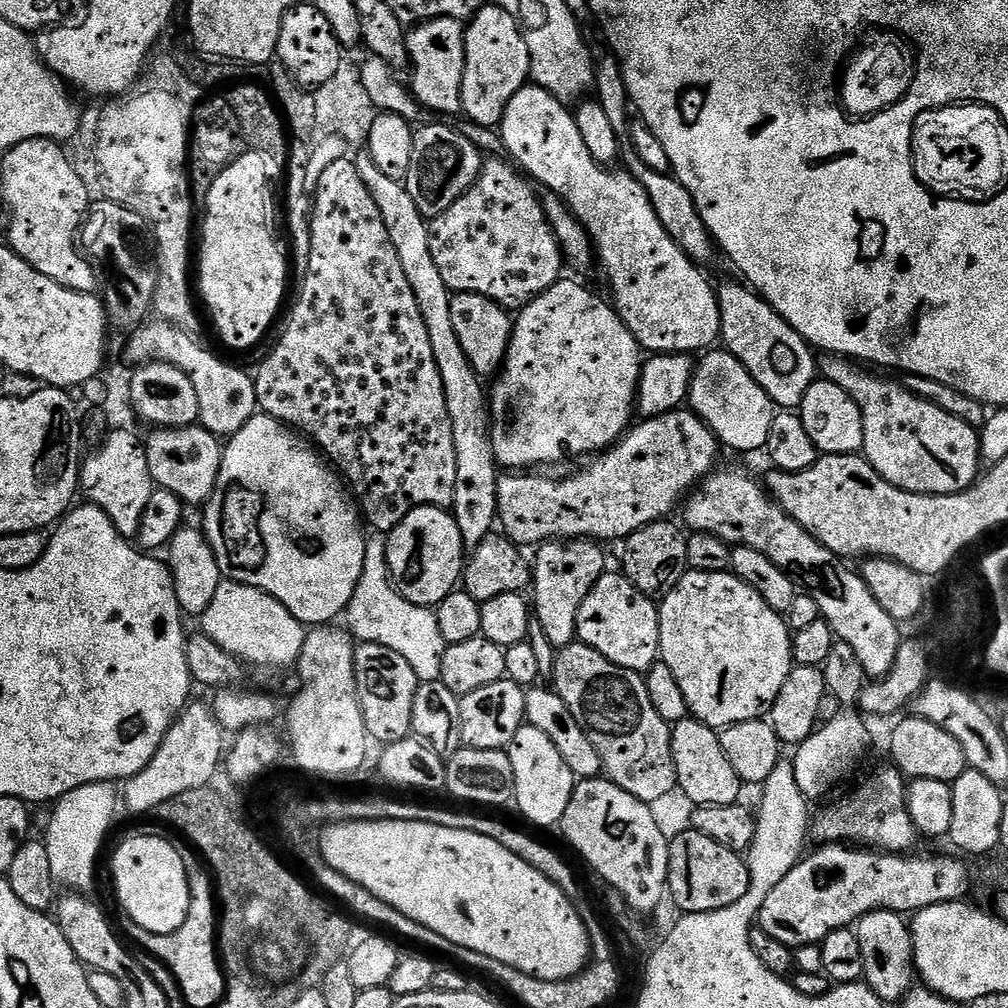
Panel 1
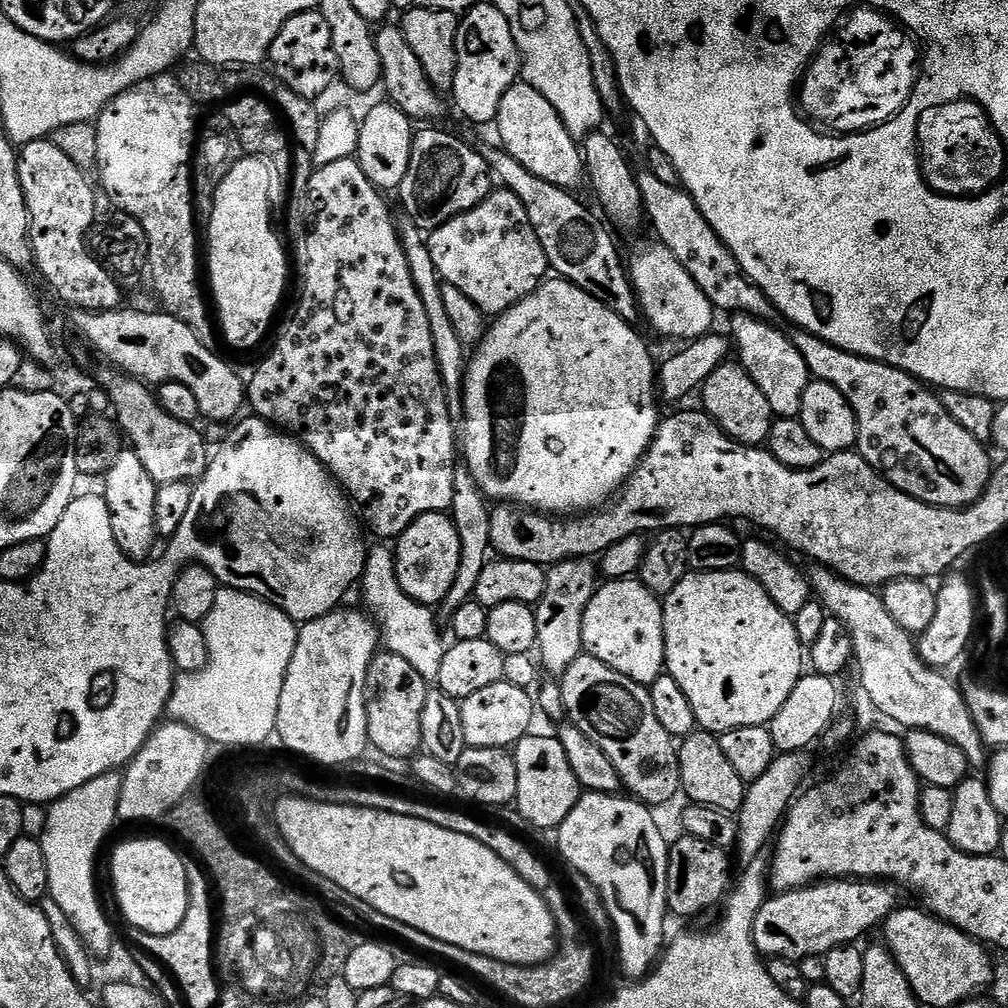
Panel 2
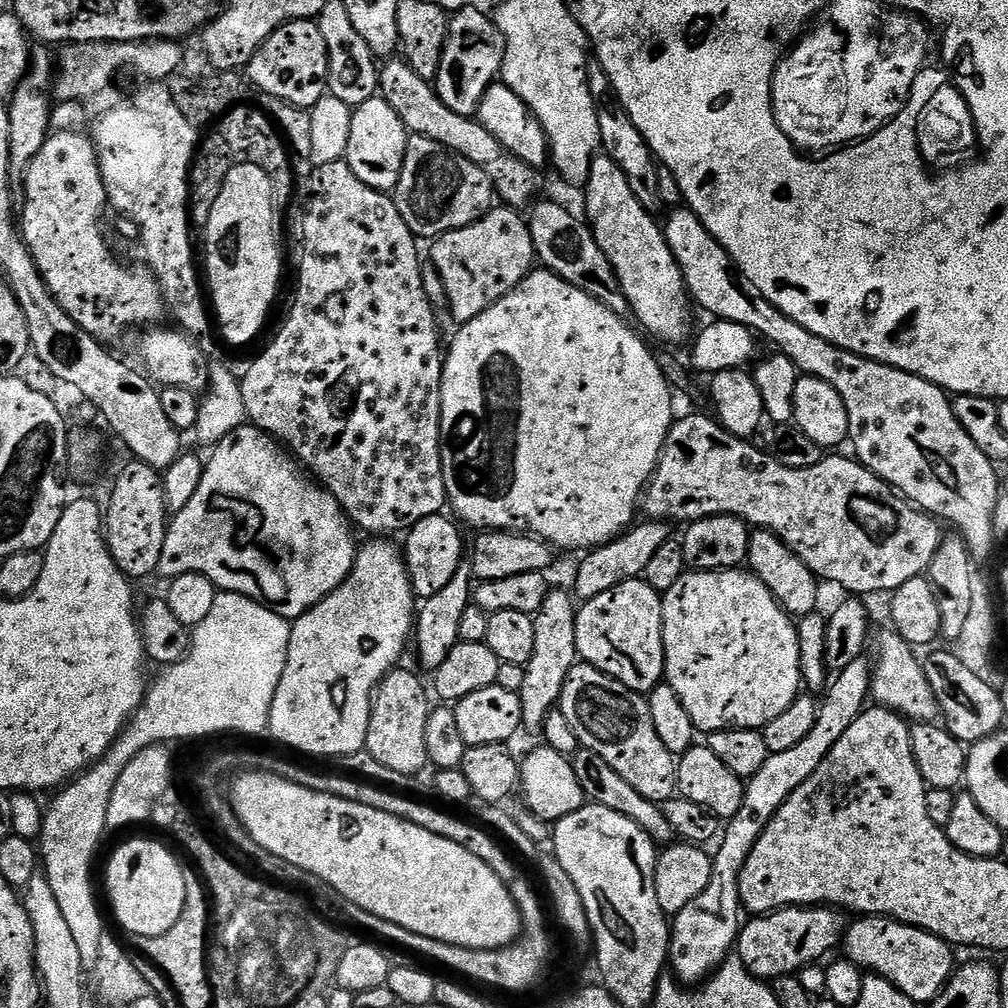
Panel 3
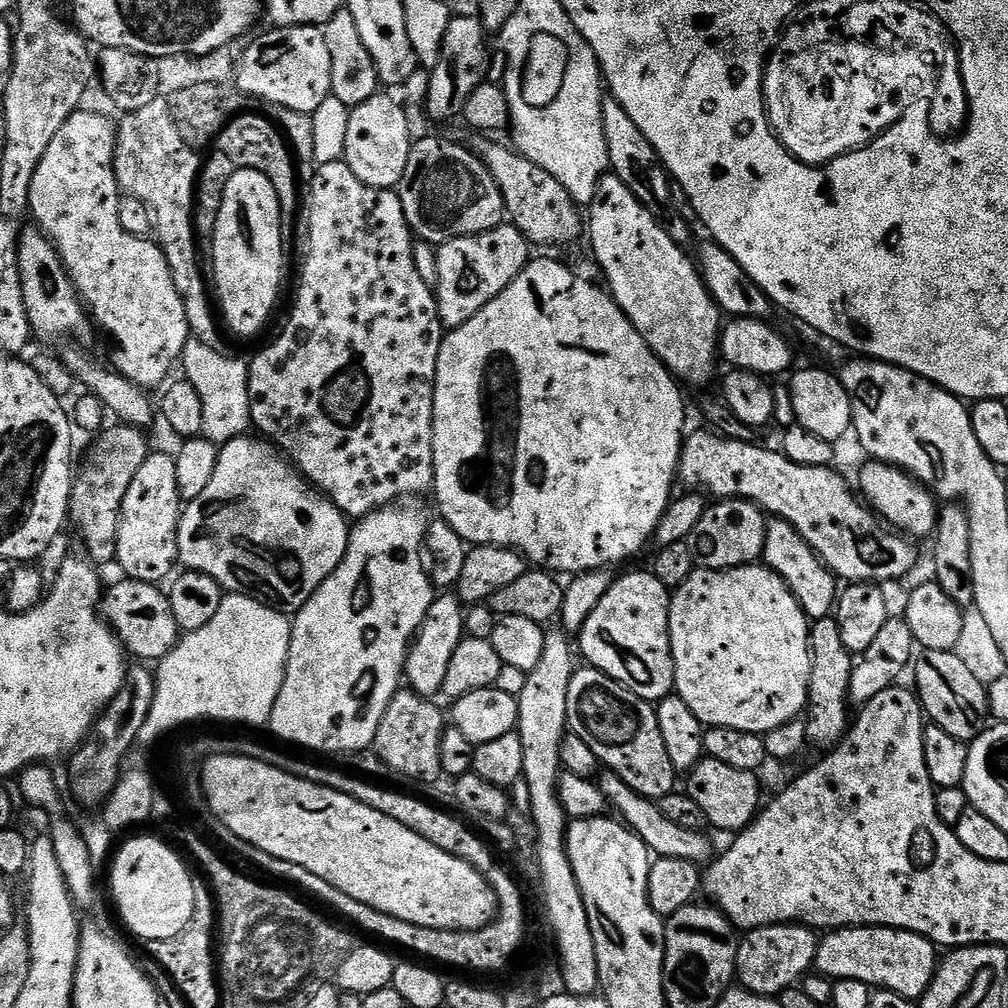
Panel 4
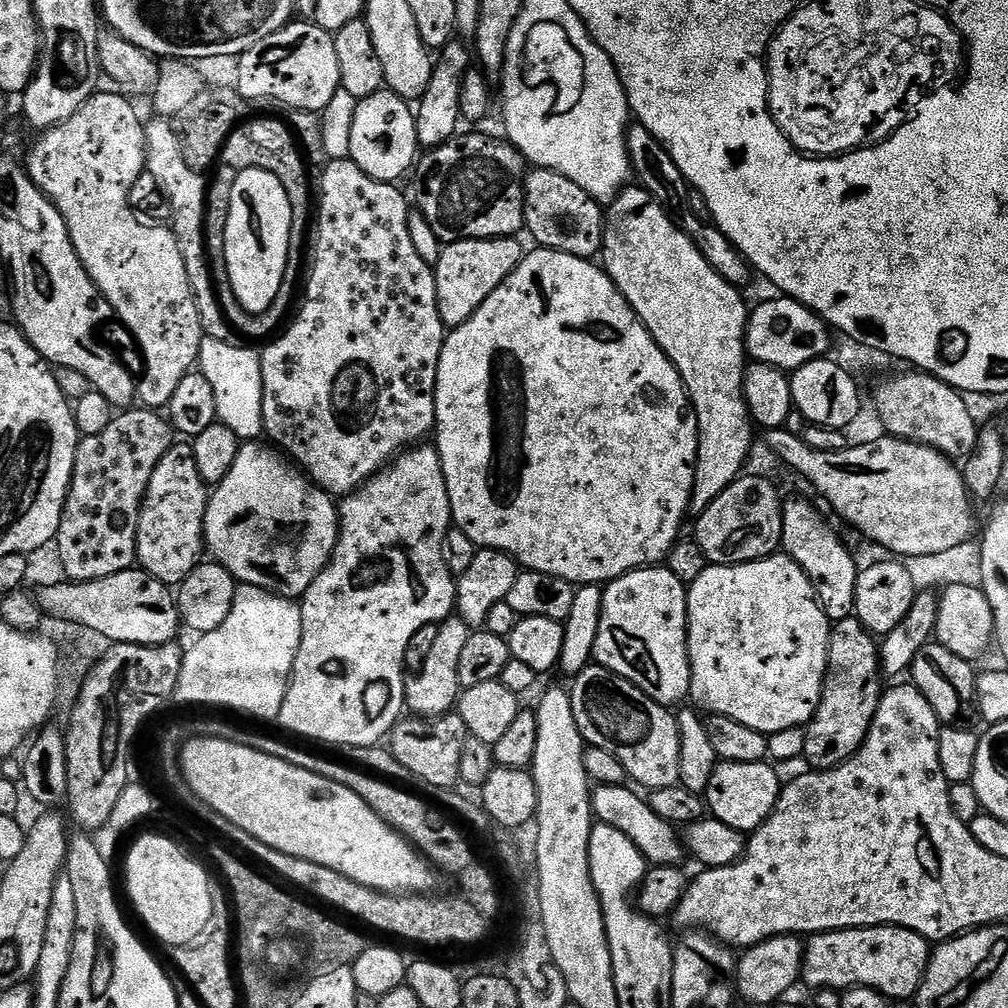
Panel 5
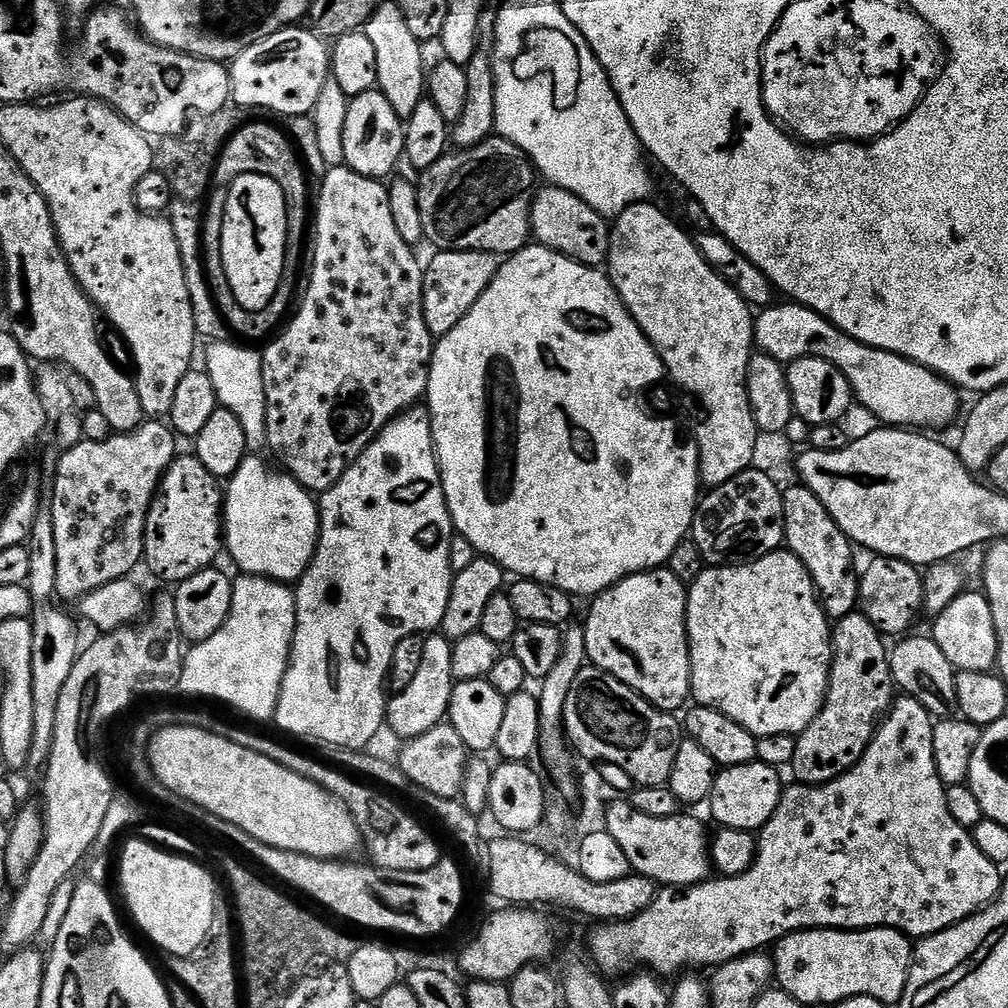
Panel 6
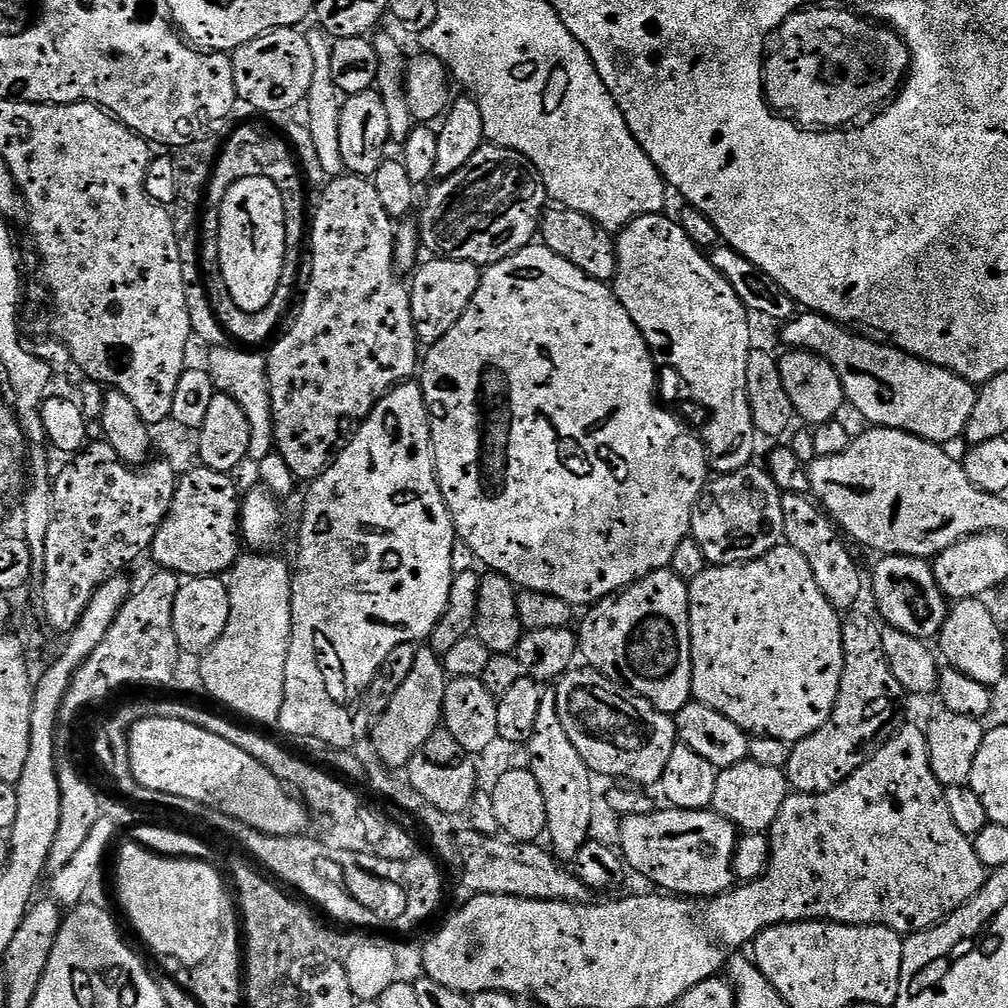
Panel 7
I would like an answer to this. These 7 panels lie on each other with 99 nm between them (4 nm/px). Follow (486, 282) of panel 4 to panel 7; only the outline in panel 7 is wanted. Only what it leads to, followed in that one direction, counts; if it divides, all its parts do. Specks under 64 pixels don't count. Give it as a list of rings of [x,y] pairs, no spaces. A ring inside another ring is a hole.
[[[447,258],[428,259],[432,260],[426,261],[427,259],[425,259],[411,273],[408,290],[410,314],[414,314],[414,330],[421,345],[424,346],[437,344],[456,325],[458,318],[462,318],[462,314],[466,314],[466,306],[470,306],[482,275],[481,265],[474,262]]]

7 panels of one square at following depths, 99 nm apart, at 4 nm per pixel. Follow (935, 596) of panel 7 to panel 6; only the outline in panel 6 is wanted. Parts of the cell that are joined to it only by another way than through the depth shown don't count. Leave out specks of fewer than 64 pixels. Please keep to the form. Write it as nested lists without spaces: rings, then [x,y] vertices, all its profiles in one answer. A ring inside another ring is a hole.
[[[877,555],[870,560],[872,561],[865,568],[863,565],[862,571],[859,573],[859,611],[863,612],[864,617],[885,637],[899,637],[911,629],[908,627],[915,622],[916,615],[920,616],[922,612],[923,582],[921,569],[917,565],[907,564],[907,562],[894,557]]]

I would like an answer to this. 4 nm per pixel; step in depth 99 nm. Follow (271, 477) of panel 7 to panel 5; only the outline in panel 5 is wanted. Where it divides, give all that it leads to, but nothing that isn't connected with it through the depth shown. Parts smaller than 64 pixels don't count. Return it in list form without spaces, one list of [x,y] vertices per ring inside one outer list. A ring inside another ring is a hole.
[[[201,339],[198,344],[198,368],[204,375],[207,387],[215,399],[215,415],[225,424],[236,439],[241,442],[256,442],[264,436],[264,415],[262,402],[264,401],[264,387],[262,386],[262,366],[260,352],[257,349],[242,348],[239,343],[227,345],[226,342]]]

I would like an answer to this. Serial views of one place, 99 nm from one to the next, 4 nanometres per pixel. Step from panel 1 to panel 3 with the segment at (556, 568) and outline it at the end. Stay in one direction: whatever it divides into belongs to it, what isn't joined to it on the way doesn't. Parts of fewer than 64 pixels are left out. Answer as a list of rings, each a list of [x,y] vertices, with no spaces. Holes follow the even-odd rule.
[[[549,591],[542,610],[535,613],[534,619],[534,654],[526,665],[524,673],[526,682],[522,682],[520,701],[522,702],[524,723],[523,727],[545,727],[548,715],[560,703],[560,695],[566,686],[566,678],[570,670],[578,663],[576,650],[576,614],[578,611],[577,601],[571,591]]]

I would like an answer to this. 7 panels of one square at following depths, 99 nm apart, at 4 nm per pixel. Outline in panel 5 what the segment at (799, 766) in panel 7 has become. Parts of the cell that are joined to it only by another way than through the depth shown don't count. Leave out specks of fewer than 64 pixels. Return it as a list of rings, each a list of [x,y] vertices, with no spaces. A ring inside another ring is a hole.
[[[855,618],[837,620],[831,627],[826,650],[828,666],[832,668],[832,680],[827,684],[825,681],[818,707],[804,732],[802,756],[808,759],[807,767],[812,770],[834,768],[855,755],[864,743],[864,735],[868,733],[868,727],[876,715],[876,705],[881,695],[876,685],[878,644],[872,633]]]

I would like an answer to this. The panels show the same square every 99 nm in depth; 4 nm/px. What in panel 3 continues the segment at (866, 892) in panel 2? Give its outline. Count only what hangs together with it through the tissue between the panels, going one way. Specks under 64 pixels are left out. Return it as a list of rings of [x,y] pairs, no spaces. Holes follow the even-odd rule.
[[[831,906],[780,908],[767,916],[756,916],[740,930],[738,958],[759,980],[773,982],[780,977],[791,977],[807,964],[823,961],[823,956],[843,941],[844,916],[843,911]]]

